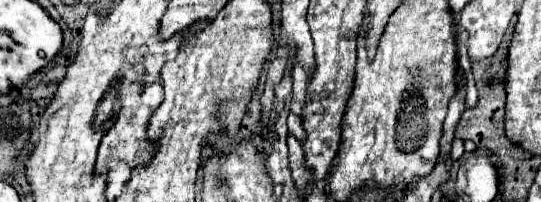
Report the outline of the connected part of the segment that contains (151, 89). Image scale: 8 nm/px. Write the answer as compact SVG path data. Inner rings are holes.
M158 82L144 84L142 93L135 99L131 96L123 98L114 126L102 138L95 164L96 174L105 174L107 184L126 184L132 170L136 166L148 162L148 158L152 156L152 150L156 148L156 142L150 140L146 132L150 118L154 114L154 110L160 106L160 102L162 102L162 86Z

